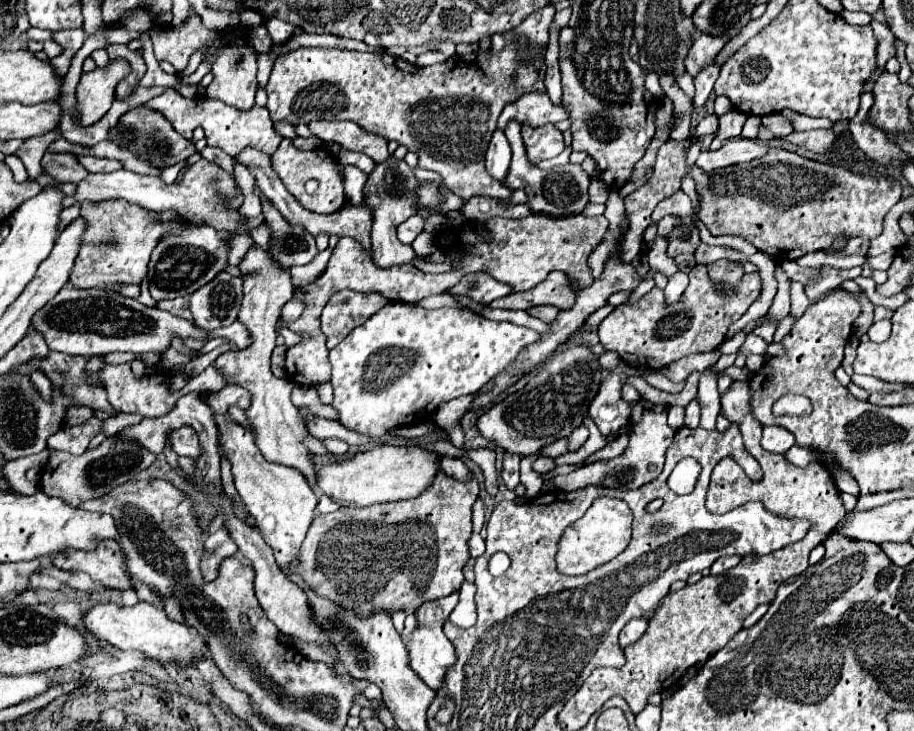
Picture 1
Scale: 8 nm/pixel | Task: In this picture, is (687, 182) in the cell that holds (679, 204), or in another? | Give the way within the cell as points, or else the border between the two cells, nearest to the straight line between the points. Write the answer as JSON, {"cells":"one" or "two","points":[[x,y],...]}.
{"cells":"two","points":[[681,190],[689,196],[694,208],[696,209]]}

